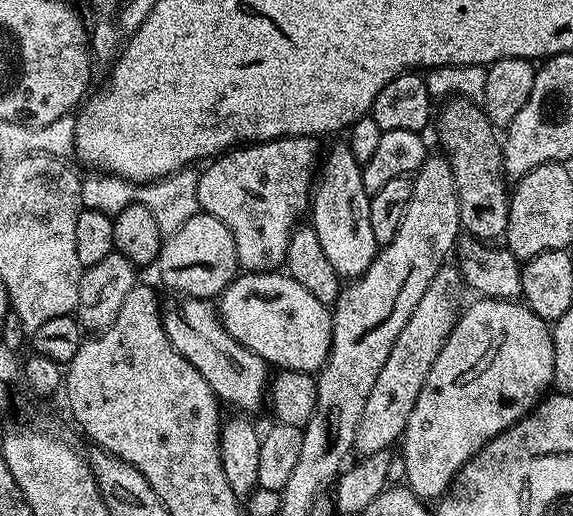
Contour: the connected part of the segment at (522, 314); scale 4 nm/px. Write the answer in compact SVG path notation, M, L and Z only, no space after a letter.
M477 298L474 301L457 317L457 325L443 350L439 350L439 358L435 358L435 366L431 366L427 374L401 439L406 485L424 500L440 499L463 465L485 443L532 411L553 382L555 350L550 325L516 299Z

